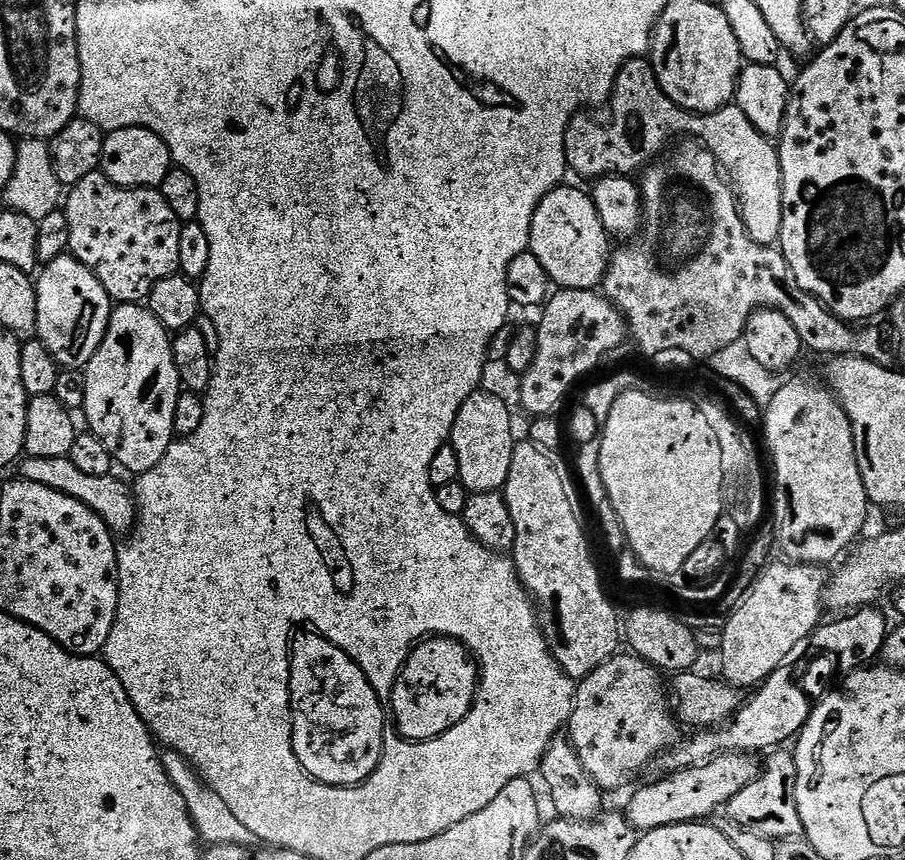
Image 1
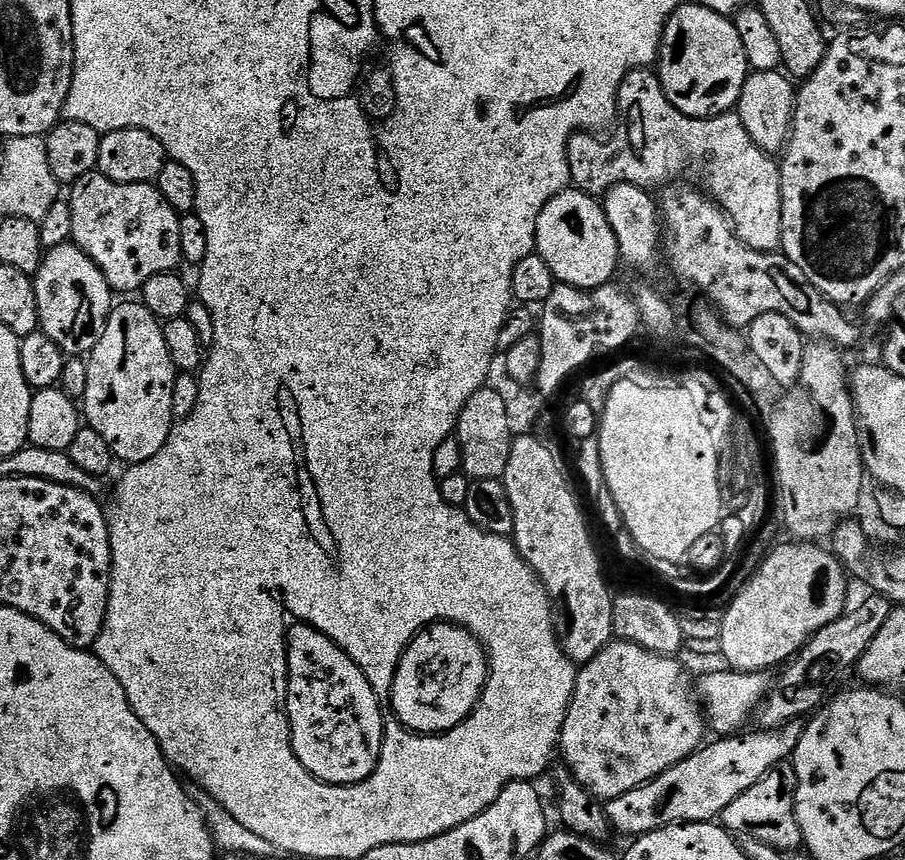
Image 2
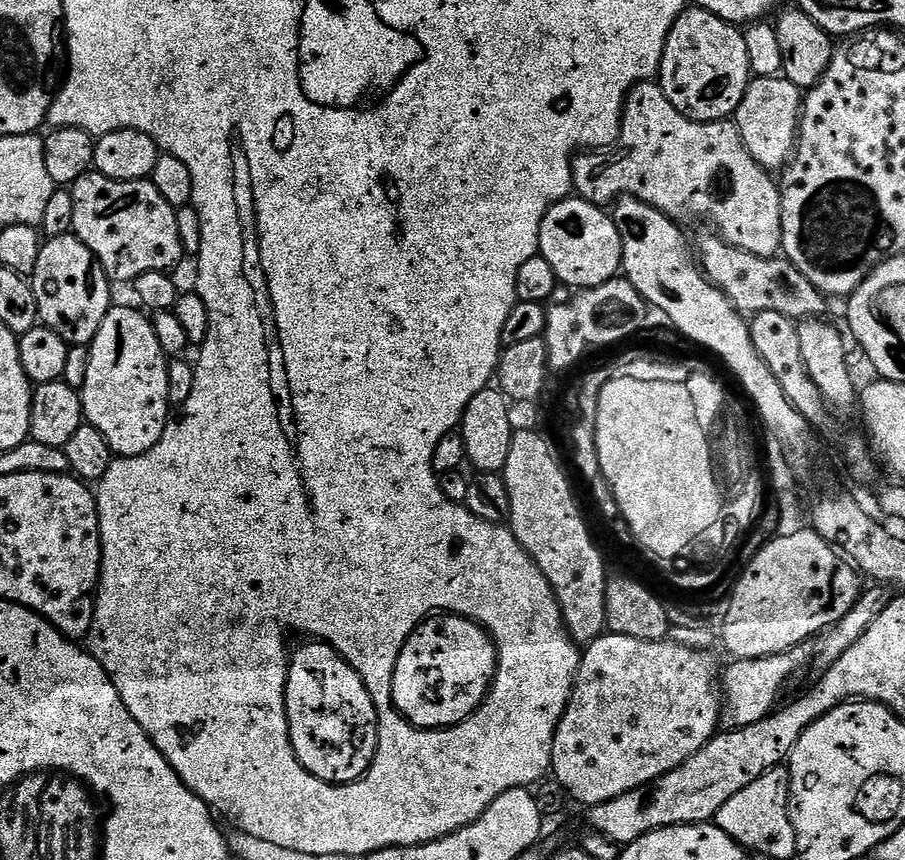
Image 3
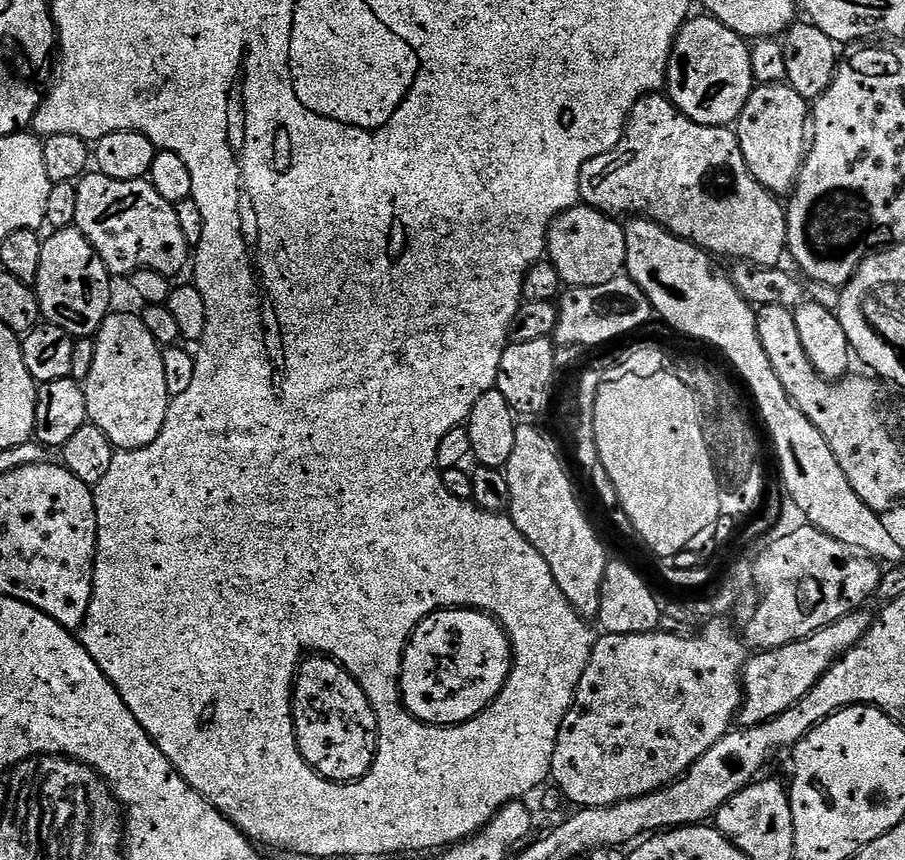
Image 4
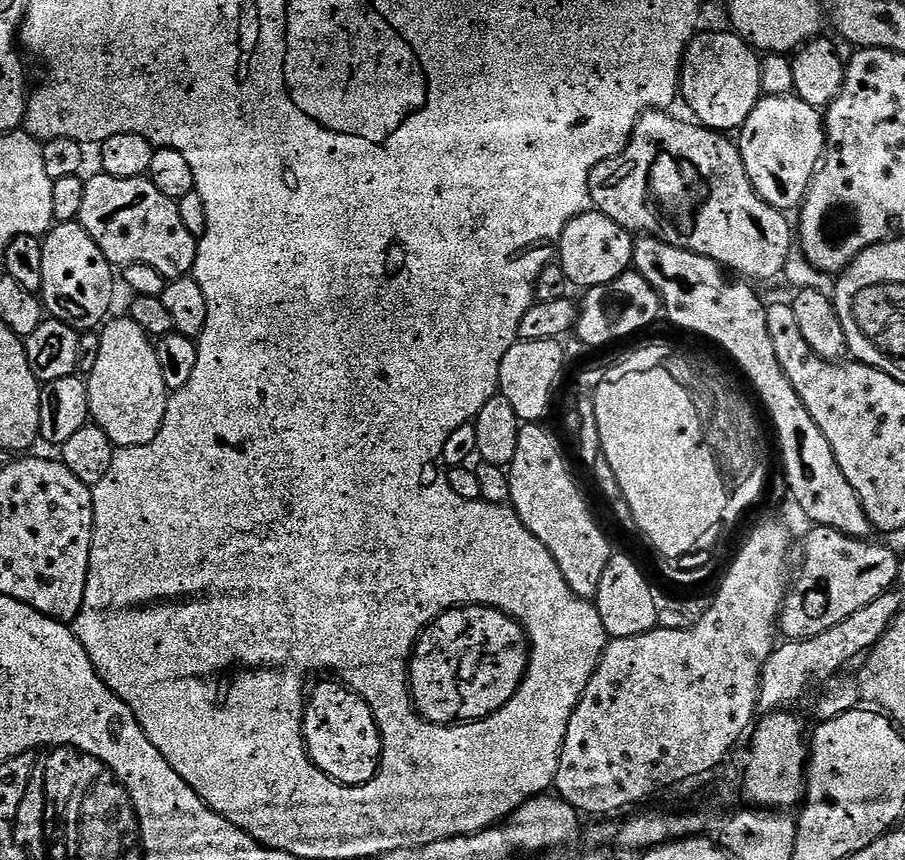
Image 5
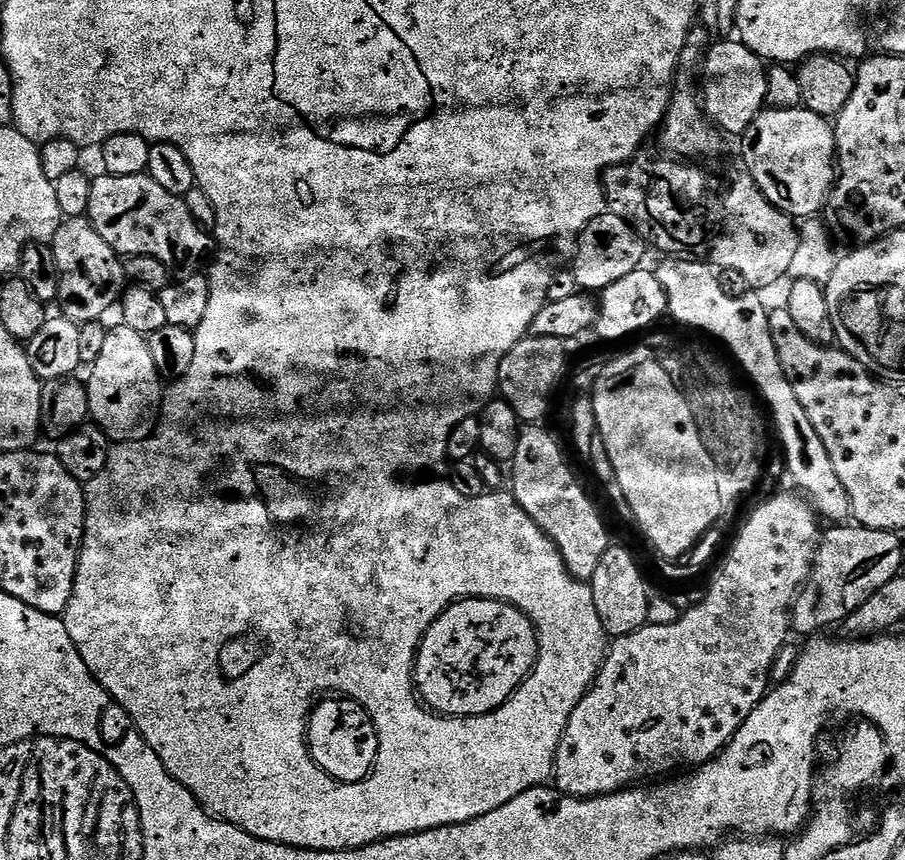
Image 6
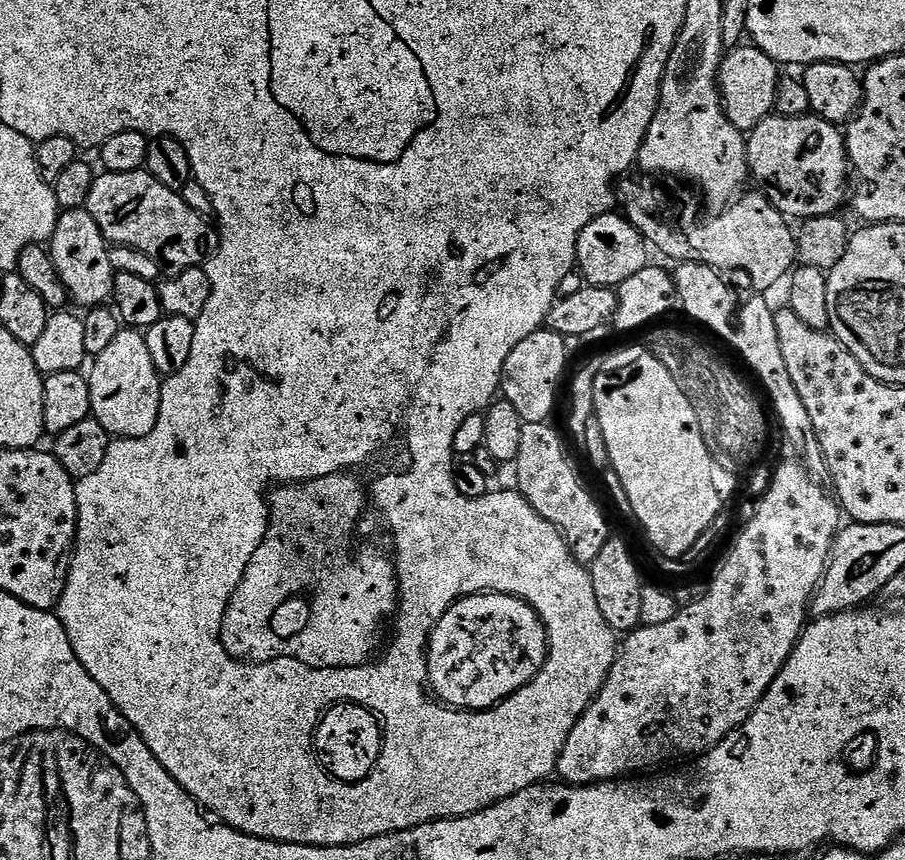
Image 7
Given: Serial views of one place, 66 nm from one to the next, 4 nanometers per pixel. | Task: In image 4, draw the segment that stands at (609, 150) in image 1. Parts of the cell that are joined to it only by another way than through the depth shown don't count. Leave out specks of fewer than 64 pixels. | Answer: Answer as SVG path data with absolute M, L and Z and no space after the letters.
M649 94L640 99L634 106L634 110L628 116L628 124L624 128L624 136L606 154L598 154L582 166L580 175L580 199L587 207L596 208L605 214L617 214L616 212L628 212L624 214L643 214L647 219L661 224L667 232L672 232L678 238L689 240L691 244L697 244L709 254L720 256L733 256L733 261L747 262L762 268L770 268L781 263L780 259L786 256L788 246L788 214L785 205L773 193L767 192L761 184L750 174L746 166L746 158L742 158L742 146L738 142L735 131L731 127L715 128L714 126L702 126L690 118L686 118L672 105L671 100L664 94Z

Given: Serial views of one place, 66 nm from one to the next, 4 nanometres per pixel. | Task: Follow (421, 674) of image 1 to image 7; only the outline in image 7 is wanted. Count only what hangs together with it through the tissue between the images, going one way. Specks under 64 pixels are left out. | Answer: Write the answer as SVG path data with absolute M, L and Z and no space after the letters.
M505 592L466 596L446 610L428 640L428 683L435 699L447 707L483 712L486 708L495 708L509 696L515 696L519 688L531 684L547 657L548 632L533 605L516 596L507 596Z

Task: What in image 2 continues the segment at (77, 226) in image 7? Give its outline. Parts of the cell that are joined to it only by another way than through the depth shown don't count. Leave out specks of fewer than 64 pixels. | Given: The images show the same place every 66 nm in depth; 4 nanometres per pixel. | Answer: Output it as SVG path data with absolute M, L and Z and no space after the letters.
M75 243L59 244L43 253L40 269L34 273L34 283L40 315L39 331L49 336L64 351L65 357L80 358L91 353L92 347L100 338L100 333L104 331L108 314L114 307L114 293L104 281L104 275L98 270L96 263L81 248L77 248Z

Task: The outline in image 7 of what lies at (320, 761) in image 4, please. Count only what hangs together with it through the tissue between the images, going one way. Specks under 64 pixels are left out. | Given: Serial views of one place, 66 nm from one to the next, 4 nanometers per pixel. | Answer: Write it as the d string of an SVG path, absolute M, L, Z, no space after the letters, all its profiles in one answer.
M351 702L334 704L327 709L314 733L314 748L323 767L341 782L355 782L368 777L380 757L381 743L382 725L375 712Z

